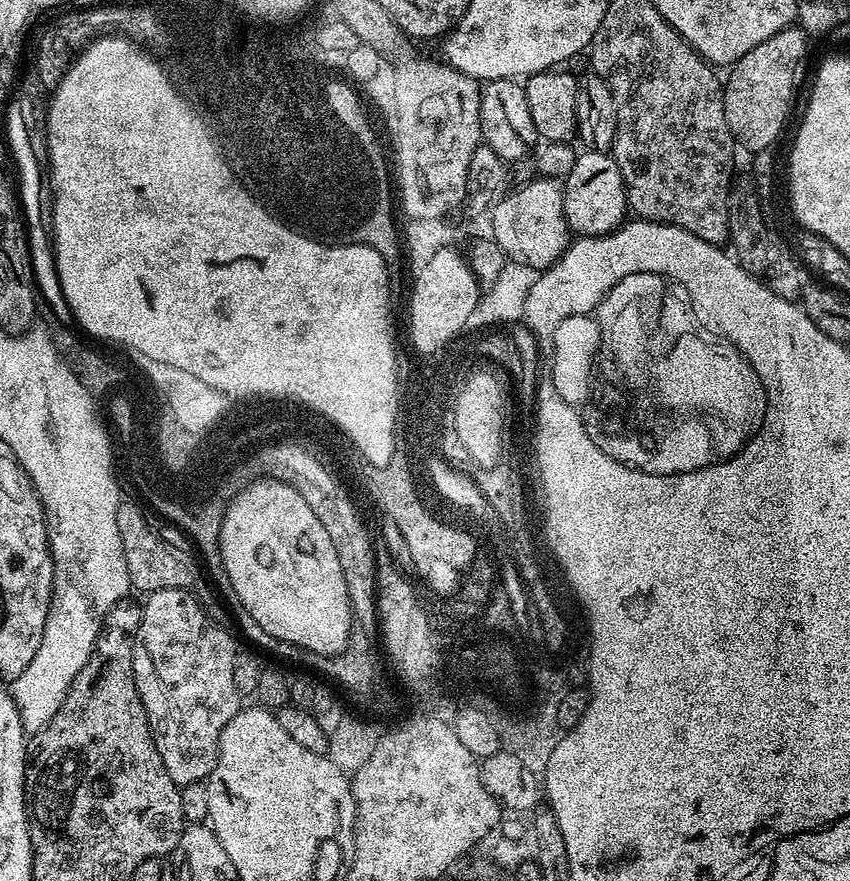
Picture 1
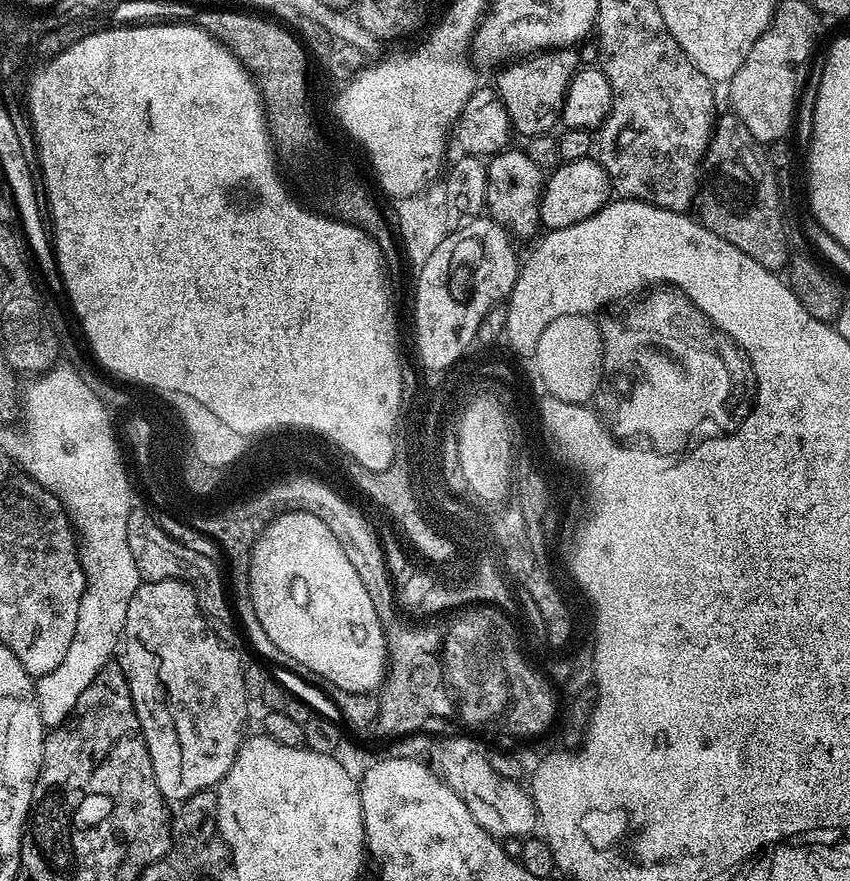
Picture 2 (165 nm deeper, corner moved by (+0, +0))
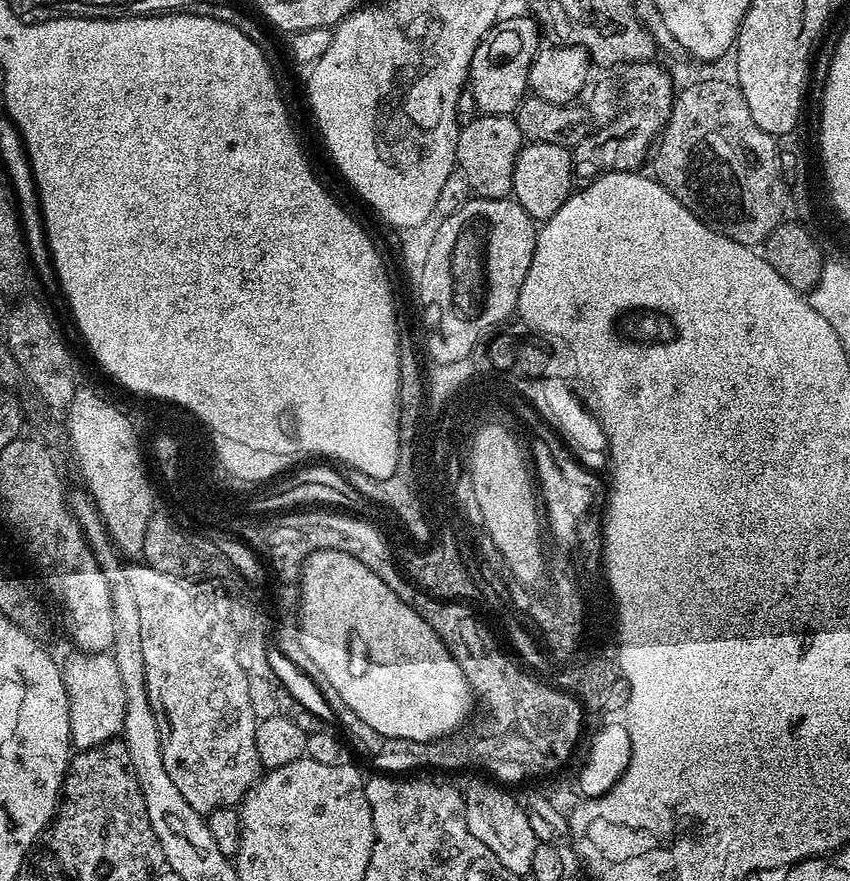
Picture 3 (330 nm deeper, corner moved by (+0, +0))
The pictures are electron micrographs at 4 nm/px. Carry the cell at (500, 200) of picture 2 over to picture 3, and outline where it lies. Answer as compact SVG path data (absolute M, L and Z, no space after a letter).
M477 114L458 134L456 167L466 178L469 189L482 200L502 200L511 193L515 162L526 141L512 116Z

